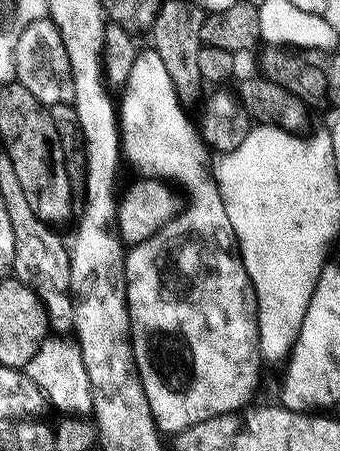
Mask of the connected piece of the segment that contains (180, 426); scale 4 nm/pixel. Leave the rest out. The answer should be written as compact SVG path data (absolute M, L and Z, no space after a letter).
M151 47L145 49L145 53L144 50L137 52L134 59L134 67L128 76L128 82L122 87L124 102L119 102L118 105L118 124L120 140L122 142L122 153L126 161L128 157L129 163L138 172L145 173L148 177L154 177L154 179L159 179L162 182L165 177L178 176L179 180L188 186L188 192L191 193L191 208L184 208L178 213L176 219L159 226L159 228L153 231L150 239L133 245L127 250L124 258L125 295L128 297L128 303L134 303L134 305L138 305L138 295L144 295L142 297L142 303L156 303L156 305L160 305L156 309L156 323L152 323L152 325L148 323L148 327L174 329L174 331L150 331L146 337L152 337L152 339L148 339L146 353L142 353L140 358L135 360L135 372L140 375L141 385L145 389L146 399L149 400L150 411L155 417L156 428L165 434L173 435L190 427L192 424L210 419L212 416L222 415L223 413L236 413L243 410L253 400L251 397L256 393L256 384L260 381L260 365L262 366L262 358L260 356L260 328L256 322L256 291L252 286L252 282L248 279L248 272L244 266L244 261L240 258L236 236L230 227L230 219L226 219L226 207L222 203L222 195L220 194L220 188L216 185L216 178L210 172L210 165L208 169L209 146L205 144L204 138L201 137L201 130L196 125L192 126L191 119L184 114L185 106L182 104L180 96L174 91L174 83L170 79L170 75L166 75L166 66L163 65L162 59L158 59L155 49Z

